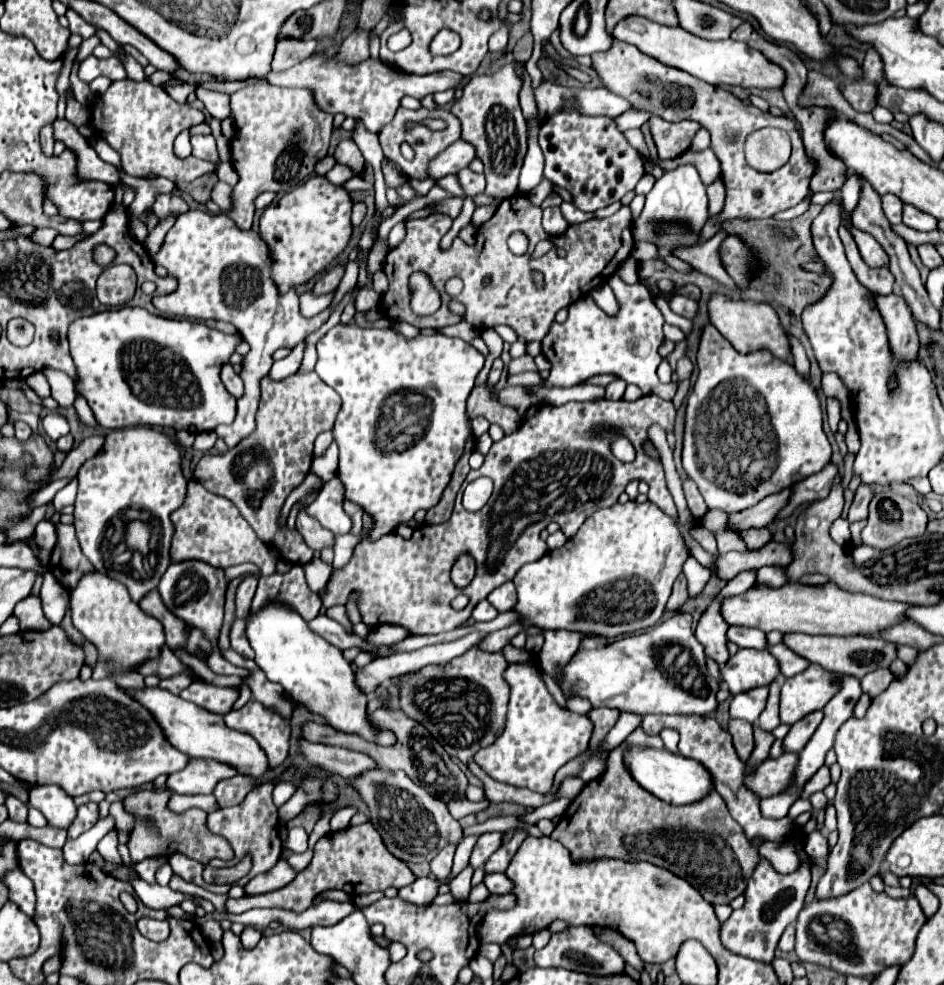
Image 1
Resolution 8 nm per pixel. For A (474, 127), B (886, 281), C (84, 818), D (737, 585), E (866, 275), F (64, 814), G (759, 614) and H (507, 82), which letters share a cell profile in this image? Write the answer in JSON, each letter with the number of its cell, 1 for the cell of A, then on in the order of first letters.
{"A":1,"B":2,"C":3,"D":4,"E":2,"F":5,"G":6,"H":1}

